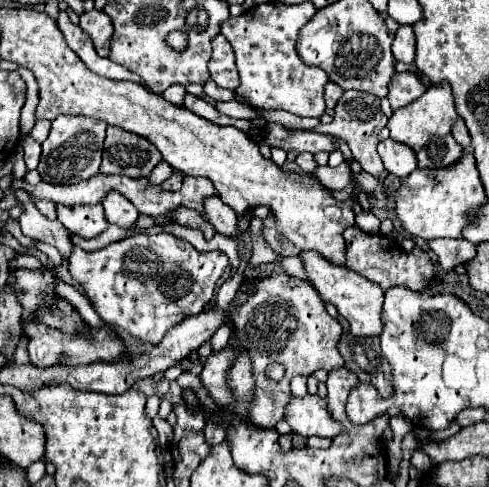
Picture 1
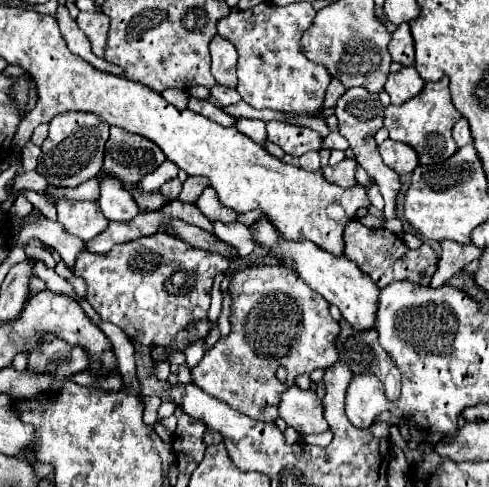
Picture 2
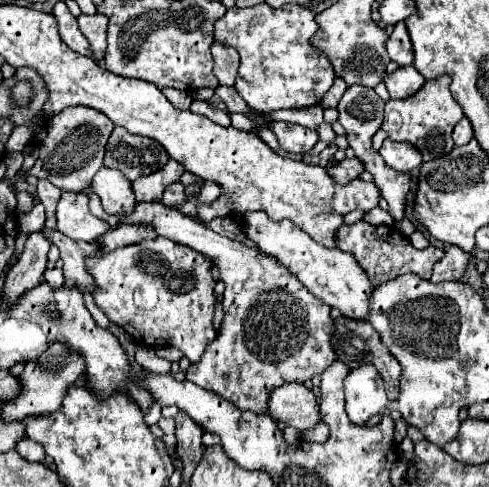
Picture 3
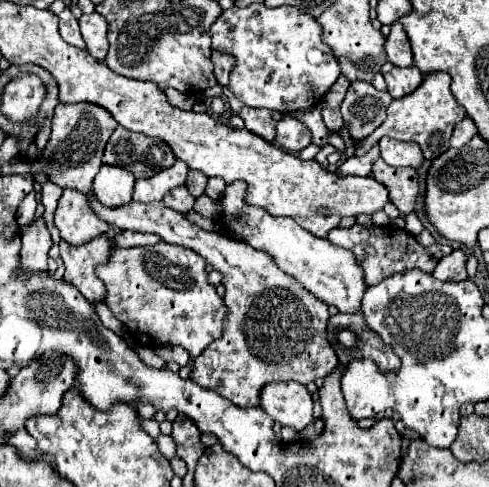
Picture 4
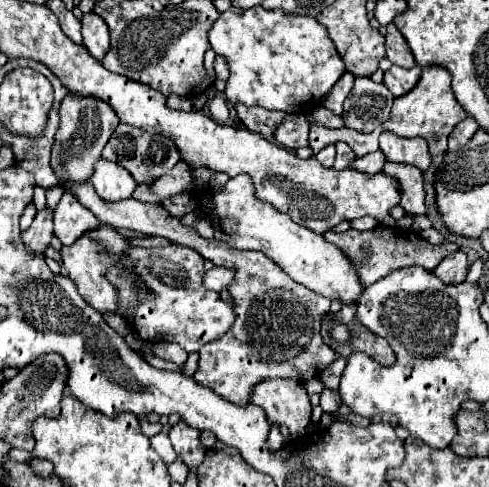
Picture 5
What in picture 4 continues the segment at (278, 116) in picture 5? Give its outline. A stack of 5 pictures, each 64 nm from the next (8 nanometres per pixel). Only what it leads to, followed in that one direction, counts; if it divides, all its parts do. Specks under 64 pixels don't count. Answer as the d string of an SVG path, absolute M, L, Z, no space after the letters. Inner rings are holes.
M224 88L224 94L228 96L232 112L238 114L246 122L246 130L262 136L268 142L274 142L274 128L282 118L280 112L272 112L272 110L264 110L264 108L248 108L248 106L240 104L240 100L234 100L234 96L228 92L228 88Z

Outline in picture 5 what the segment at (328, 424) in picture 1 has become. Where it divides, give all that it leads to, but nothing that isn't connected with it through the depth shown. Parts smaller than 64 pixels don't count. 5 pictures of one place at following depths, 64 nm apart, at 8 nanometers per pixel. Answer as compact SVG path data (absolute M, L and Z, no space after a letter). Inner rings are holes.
M266 378L252 388L250 402L266 412L270 424L286 424L292 438L304 436L312 406L298 380Z

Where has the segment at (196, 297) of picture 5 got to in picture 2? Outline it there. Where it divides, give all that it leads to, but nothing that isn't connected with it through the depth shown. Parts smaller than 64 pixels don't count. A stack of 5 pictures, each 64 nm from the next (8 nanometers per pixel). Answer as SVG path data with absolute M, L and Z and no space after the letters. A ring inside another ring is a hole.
M154 234L118 244L108 254L84 252L76 260L74 274L86 280L86 300L102 320L116 324L144 346L168 346L178 332L208 316L212 282L224 268L228 268L224 256L200 252L166 234ZM200 338L200 340L194 340L194 342L190 342L186 348L184 348L184 354L186 354L186 362L188 362L188 366L190 368L194 368L200 360L202 360L202 356L204 356L204 352L206 352L206 338Z

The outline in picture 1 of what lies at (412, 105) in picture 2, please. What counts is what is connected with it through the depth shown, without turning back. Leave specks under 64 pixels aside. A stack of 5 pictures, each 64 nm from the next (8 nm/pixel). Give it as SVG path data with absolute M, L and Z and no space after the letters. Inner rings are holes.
M442 82L428 86L418 100L410 102L404 108L394 110L388 120L388 130L392 140L408 144L416 152L418 168L438 168L440 164L452 164L452 160L458 160L464 152L460 144L456 144L450 132L456 120L458 120L458 112L454 108L452 90L448 88L448 82Z

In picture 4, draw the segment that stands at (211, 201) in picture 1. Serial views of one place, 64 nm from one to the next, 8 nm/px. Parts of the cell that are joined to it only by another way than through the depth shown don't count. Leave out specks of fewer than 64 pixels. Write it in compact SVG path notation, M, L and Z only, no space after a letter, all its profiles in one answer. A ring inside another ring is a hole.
M212 176L210 180L208 180L208 186L206 186L206 194L210 196L210 198L214 198L214 200L218 200L220 196L222 196L222 192L224 192L224 178L218 178L218 176Z

